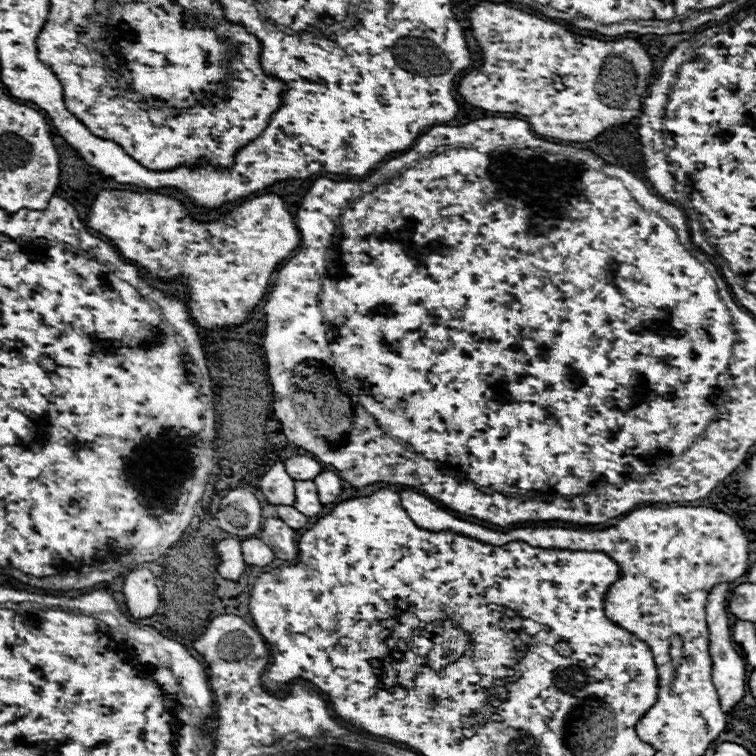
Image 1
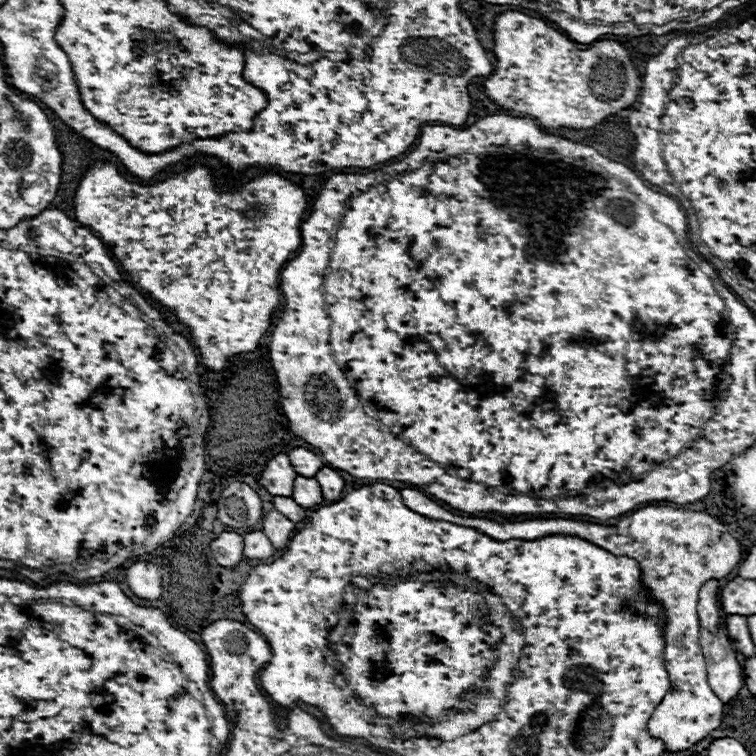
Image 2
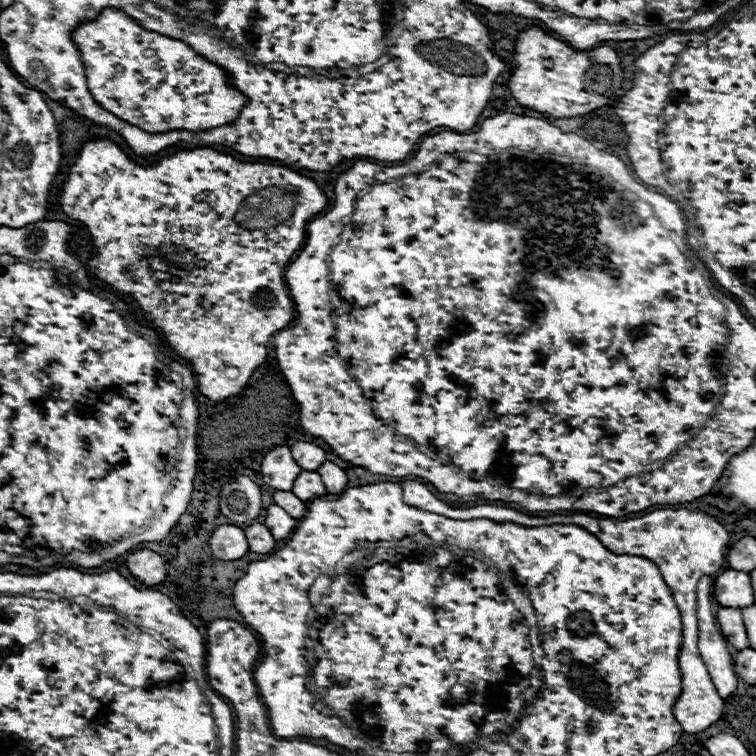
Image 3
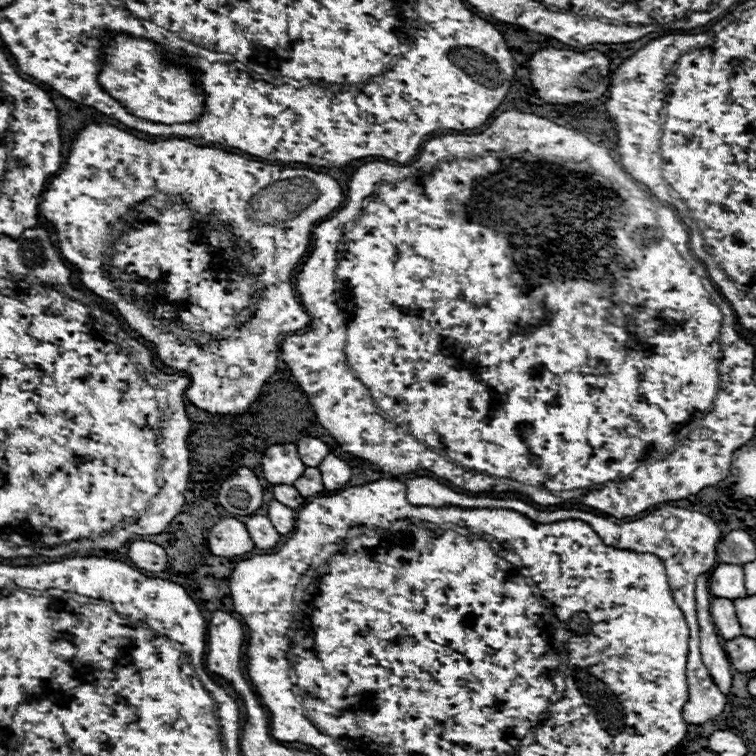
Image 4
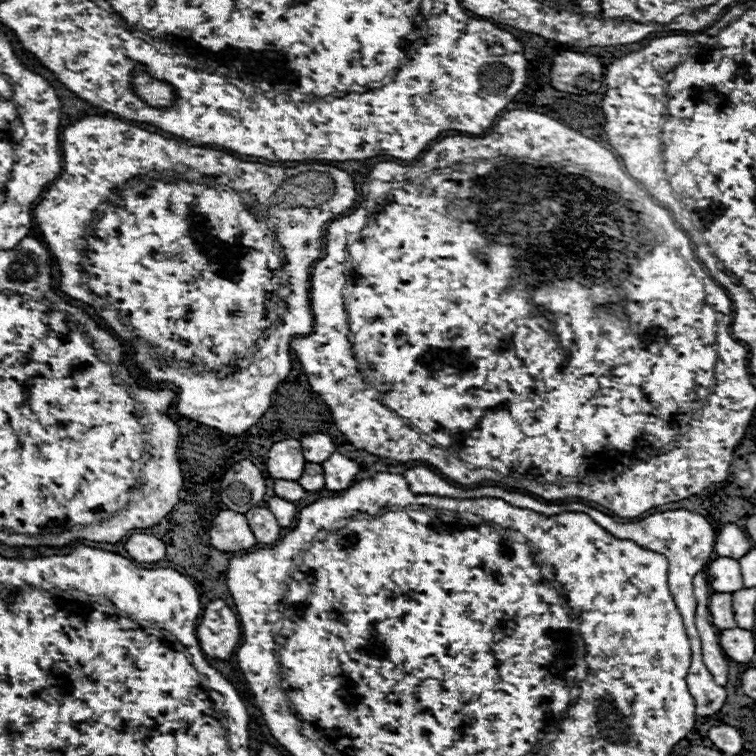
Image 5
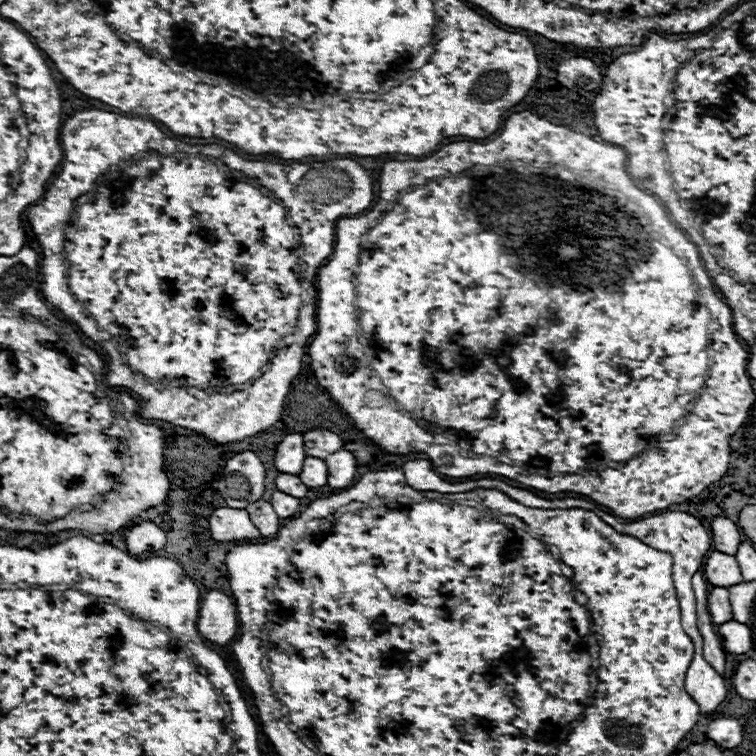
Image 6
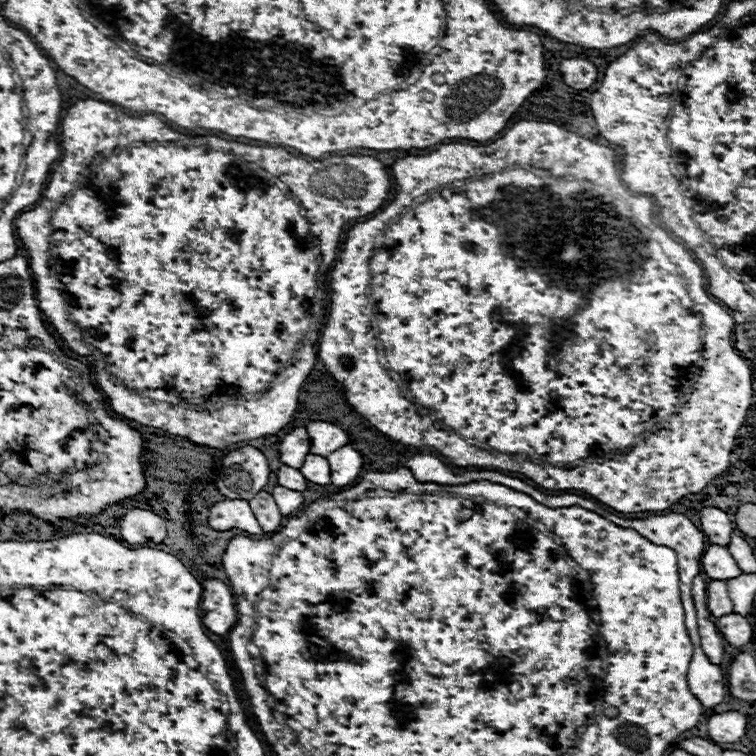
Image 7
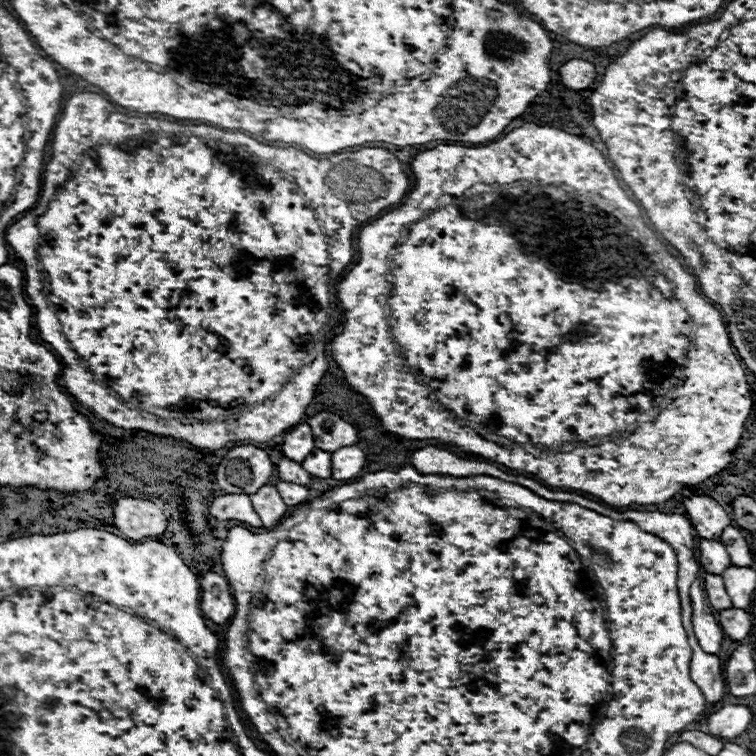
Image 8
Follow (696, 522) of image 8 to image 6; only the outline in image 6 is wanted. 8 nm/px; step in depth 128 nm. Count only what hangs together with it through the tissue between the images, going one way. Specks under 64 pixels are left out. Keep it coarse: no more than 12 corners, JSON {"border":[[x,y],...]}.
{"border":[[722,516],[710,524],[712,546],[724,554],[738,550],[740,530]]}

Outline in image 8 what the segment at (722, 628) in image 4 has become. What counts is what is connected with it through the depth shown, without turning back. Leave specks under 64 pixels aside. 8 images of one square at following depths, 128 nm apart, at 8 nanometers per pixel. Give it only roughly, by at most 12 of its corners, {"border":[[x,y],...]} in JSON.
{"border":[[704,574],[704,590],[714,610],[730,606],[720,574]]}

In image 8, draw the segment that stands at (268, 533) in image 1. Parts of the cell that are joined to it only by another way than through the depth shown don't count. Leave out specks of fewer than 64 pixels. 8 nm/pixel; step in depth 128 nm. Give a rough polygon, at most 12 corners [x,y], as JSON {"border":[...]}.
{"border":[[278,482],[286,506],[308,500],[308,486]]}

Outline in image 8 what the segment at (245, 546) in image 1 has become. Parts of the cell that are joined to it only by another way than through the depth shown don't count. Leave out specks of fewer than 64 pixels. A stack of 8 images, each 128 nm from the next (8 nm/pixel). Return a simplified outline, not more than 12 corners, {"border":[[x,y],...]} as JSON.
{"border":[[274,484],[250,496],[264,528],[284,518],[286,504]]}

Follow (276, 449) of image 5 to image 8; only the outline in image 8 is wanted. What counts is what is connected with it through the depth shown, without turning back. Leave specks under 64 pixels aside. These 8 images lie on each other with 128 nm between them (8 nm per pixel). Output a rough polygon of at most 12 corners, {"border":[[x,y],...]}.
{"border":[[306,422],[290,428],[282,442],[284,456],[302,462],[316,448]]}

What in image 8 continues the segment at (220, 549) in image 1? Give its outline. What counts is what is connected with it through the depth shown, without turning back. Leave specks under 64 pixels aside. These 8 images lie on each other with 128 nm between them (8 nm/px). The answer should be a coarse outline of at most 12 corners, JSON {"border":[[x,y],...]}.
{"border":[[248,494],[214,498],[210,514],[216,520],[240,520],[262,526]]}

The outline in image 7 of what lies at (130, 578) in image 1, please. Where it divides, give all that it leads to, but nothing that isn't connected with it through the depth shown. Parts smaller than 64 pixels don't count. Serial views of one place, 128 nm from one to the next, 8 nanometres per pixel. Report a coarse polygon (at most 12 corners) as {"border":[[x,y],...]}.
{"border":[[130,508],[120,520],[128,544],[162,542],[164,518]]}

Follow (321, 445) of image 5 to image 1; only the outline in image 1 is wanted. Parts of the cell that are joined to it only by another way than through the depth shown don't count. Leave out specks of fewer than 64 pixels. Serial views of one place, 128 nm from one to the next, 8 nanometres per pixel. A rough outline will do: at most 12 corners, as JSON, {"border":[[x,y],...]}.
{"border":[[296,454],[284,460],[294,480],[312,480],[322,472],[316,458]]}

